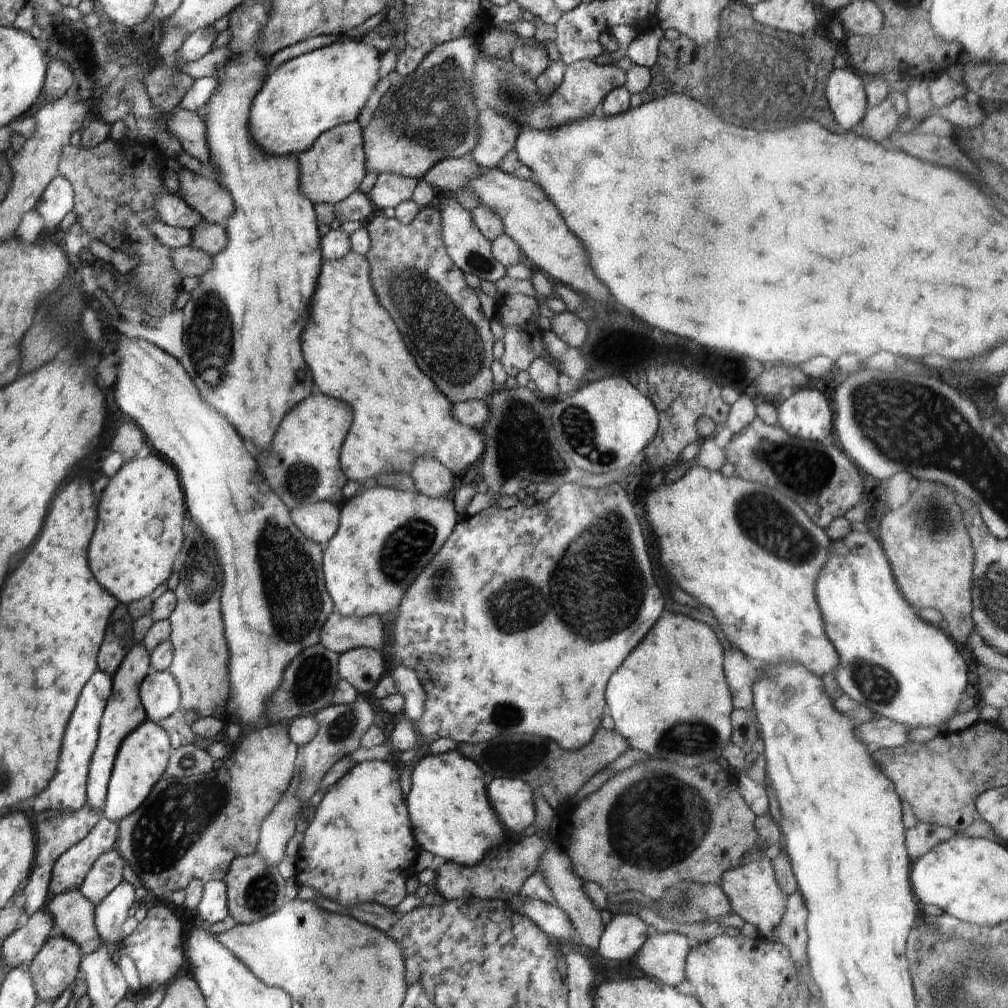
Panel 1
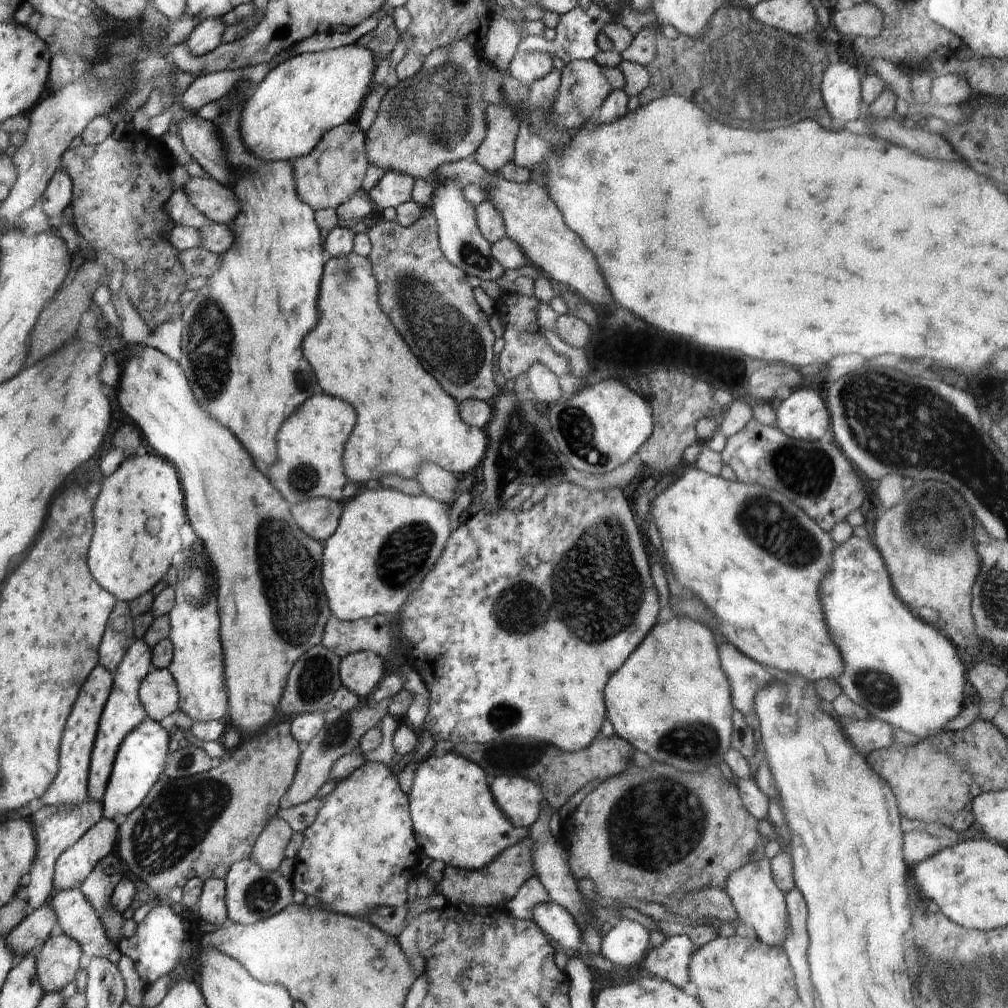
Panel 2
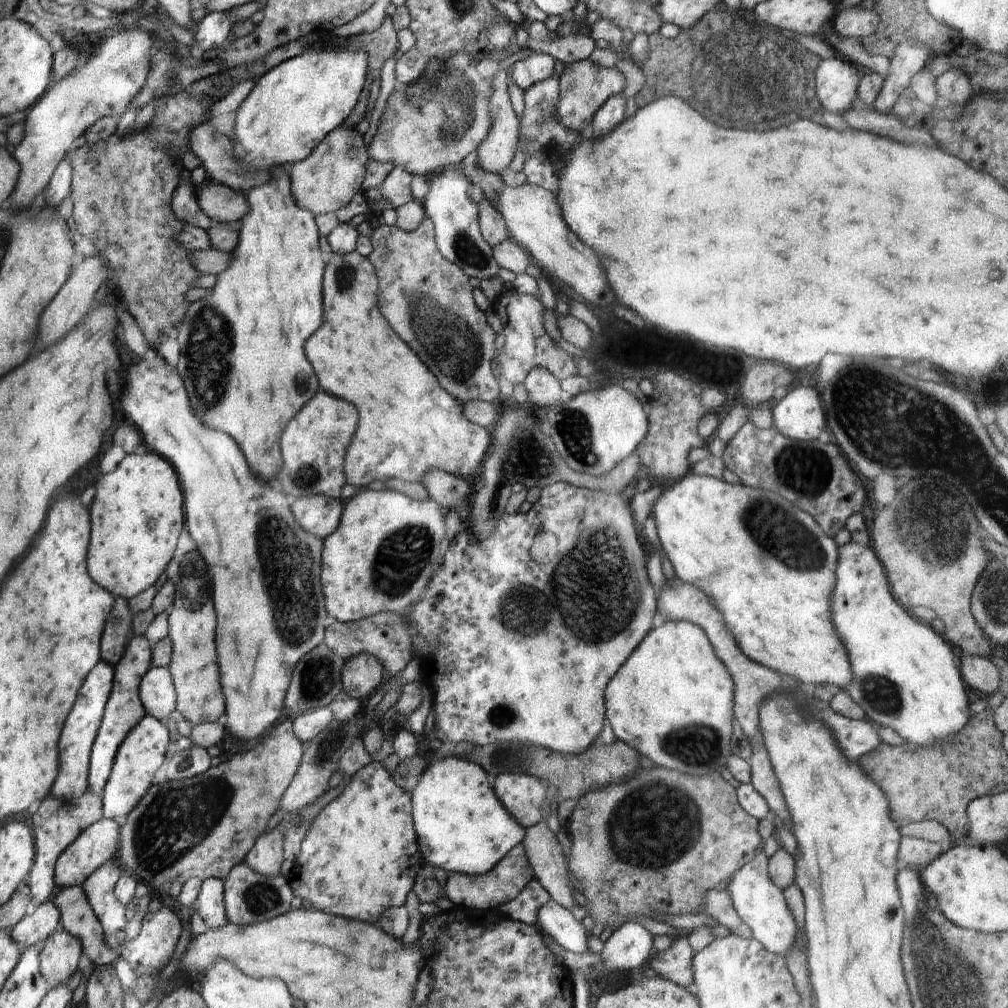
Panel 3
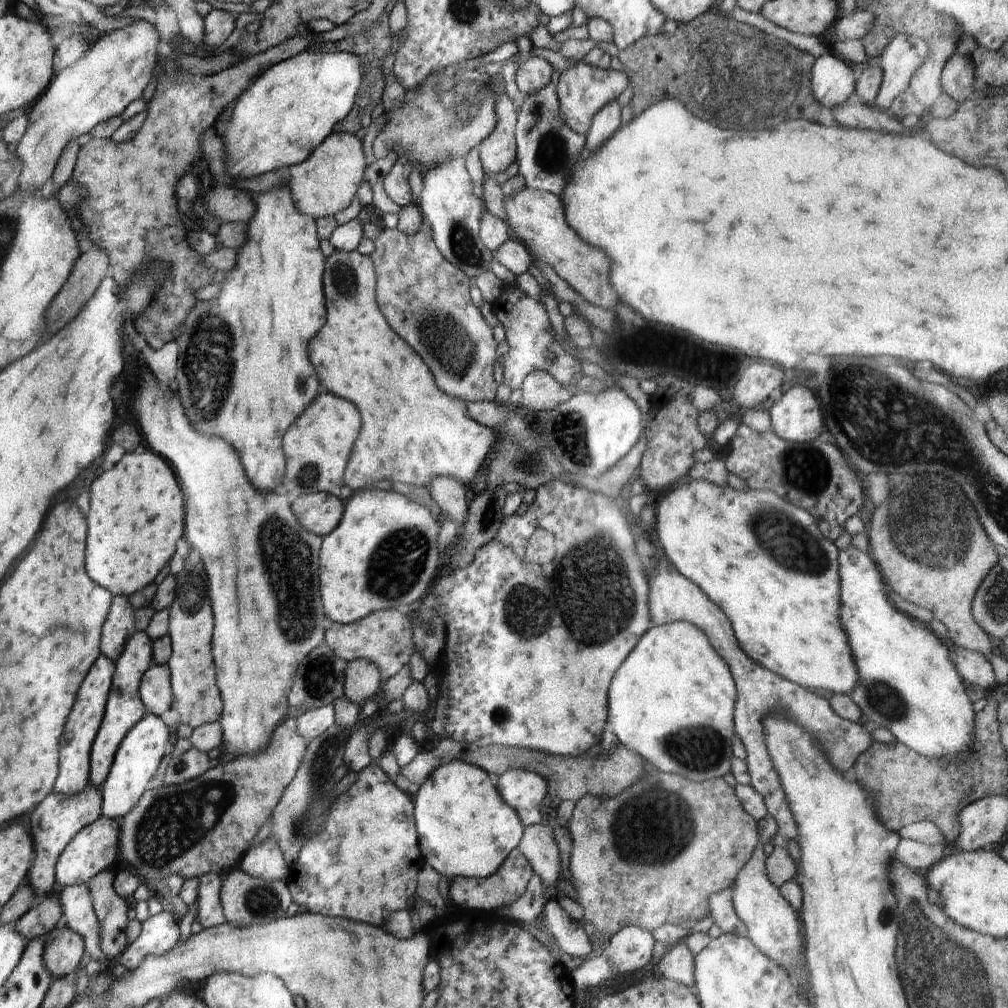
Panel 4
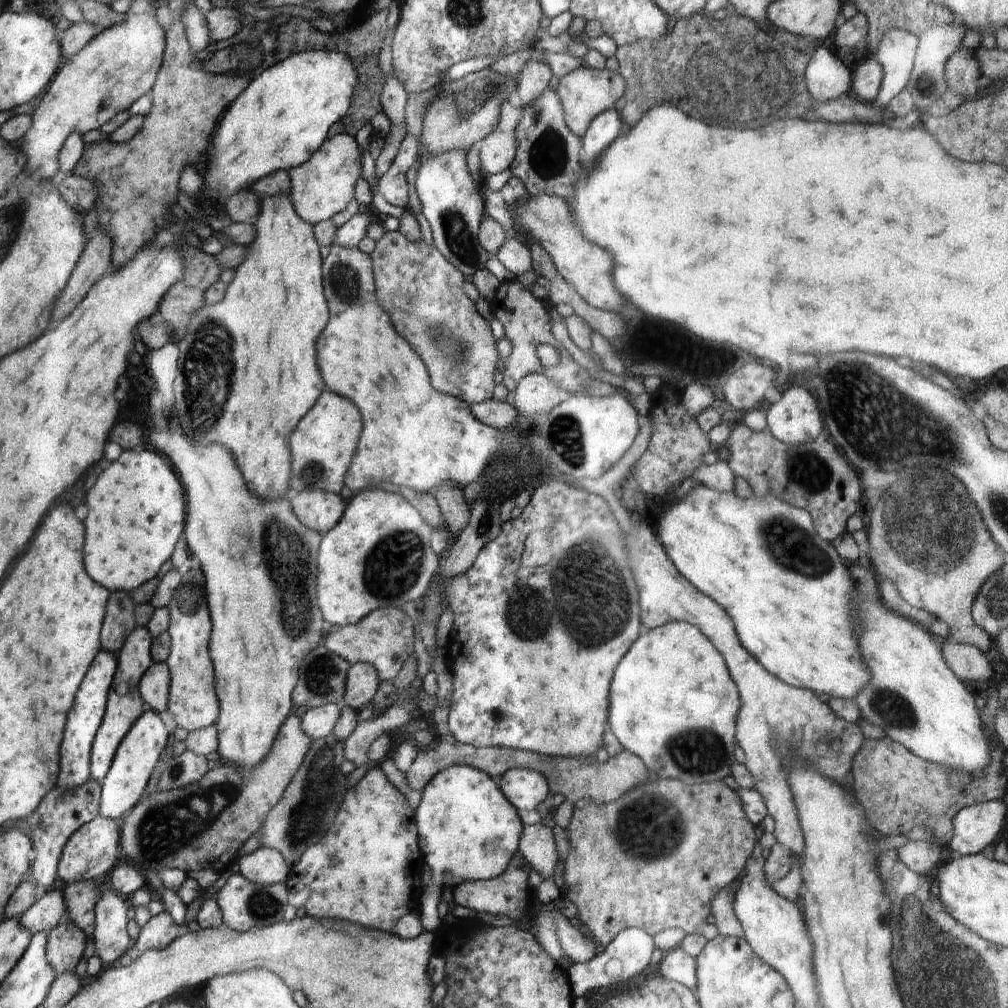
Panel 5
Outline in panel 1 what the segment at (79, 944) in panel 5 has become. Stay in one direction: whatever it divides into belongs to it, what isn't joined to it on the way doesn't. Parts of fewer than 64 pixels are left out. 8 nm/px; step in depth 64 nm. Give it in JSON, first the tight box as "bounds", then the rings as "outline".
{"bounds":[28,935,80,1003],"outline":[[[64,935],[48,937],[45,945],[28,965],[37,991],[38,1002],[52,1003],[77,981],[80,948]]]}

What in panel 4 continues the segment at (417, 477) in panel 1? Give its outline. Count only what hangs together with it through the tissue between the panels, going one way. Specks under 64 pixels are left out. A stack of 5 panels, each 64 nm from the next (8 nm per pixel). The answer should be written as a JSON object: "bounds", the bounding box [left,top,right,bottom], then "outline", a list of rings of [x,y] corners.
{"bounds":[428,477,469,532],"outline":[[[444,477],[434,478],[434,482],[430,482],[428,488],[441,510],[442,518],[454,519],[454,524],[459,527],[460,532],[469,511],[466,487],[464,488],[456,477]]]}

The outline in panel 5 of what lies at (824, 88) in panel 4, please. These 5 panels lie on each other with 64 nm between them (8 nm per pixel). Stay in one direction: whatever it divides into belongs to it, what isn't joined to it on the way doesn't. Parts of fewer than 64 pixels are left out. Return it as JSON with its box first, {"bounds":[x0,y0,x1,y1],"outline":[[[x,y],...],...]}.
{"bounds":[805,46,854,103],"outline":[[[820,46],[810,58],[805,79],[812,100],[825,103],[852,93],[854,74],[834,51]]]}

